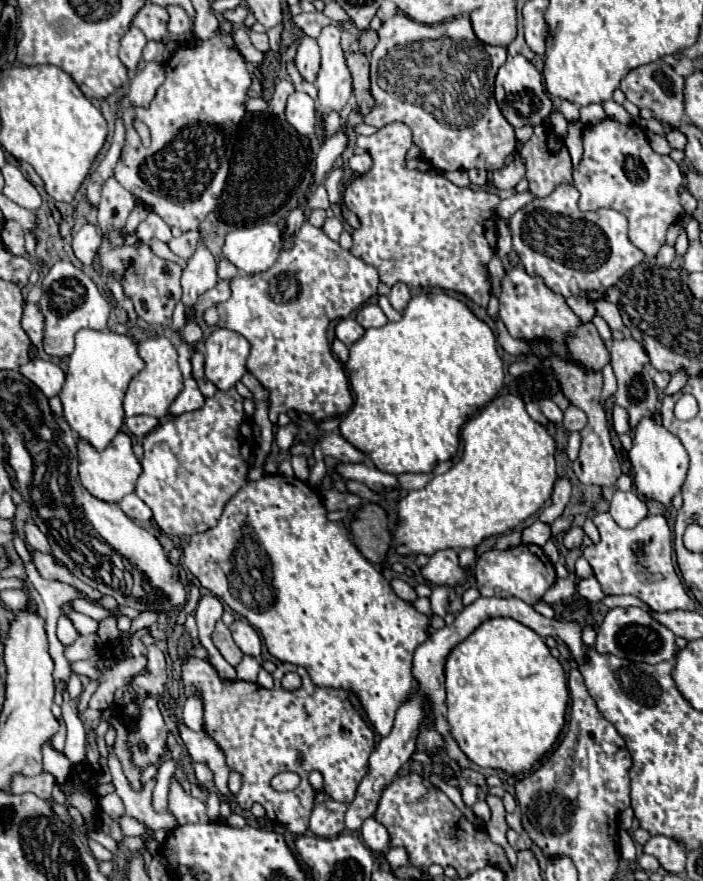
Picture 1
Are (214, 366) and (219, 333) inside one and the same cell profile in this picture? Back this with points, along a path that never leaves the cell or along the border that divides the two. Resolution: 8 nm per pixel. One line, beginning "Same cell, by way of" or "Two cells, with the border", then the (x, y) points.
Same cell, by way of (221, 358), (225, 347)

